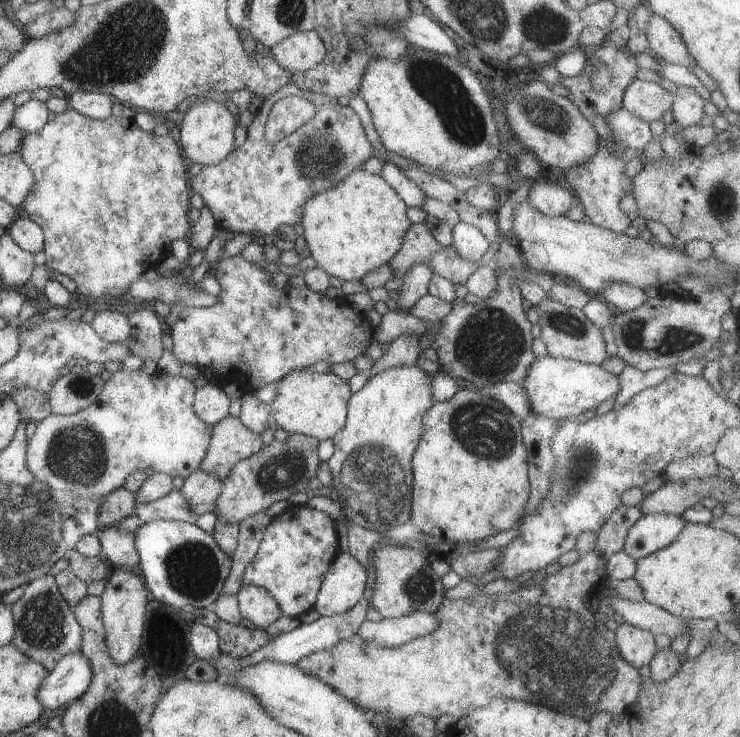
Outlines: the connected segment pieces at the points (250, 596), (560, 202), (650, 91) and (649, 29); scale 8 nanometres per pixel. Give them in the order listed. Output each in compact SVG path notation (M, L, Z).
M245 584L235 596L241 617L259 629L267 628L281 617L275 600L261 586Z
M537 179L530 187L526 197L531 208L539 210L546 216L566 215L567 210L574 204L574 198L566 189L559 184Z
M634 78L621 96L622 108L631 114L639 116L641 120L650 123L661 119L665 110L671 109L673 91L666 92L655 82L646 82Z
M652 14L648 18L644 34L649 42L648 48L655 53L655 58L659 61L686 69L692 69L696 65L681 36L661 16Z

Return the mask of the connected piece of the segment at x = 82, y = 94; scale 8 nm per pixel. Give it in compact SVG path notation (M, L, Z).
M75 90L66 99L70 109L89 119L103 119L111 115L113 99L105 94Z

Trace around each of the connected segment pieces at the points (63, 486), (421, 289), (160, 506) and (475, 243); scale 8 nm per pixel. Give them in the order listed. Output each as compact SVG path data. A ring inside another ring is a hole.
M121 367L117 372L111 373L111 377L107 382L101 386L101 391L97 394L97 398L89 404L83 410L75 412L75 414L67 415L55 415L50 413L46 418L43 418L35 426L35 432L33 436L26 440L26 466L27 470L33 474L34 480L39 480L43 484L47 484L53 490L69 490L69 492L75 492L77 496L89 496L89 498L99 498L110 494L113 490L121 487L125 478L135 470L145 468L151 468L154 473L164 473L169 477L181 476L185 479L189 474L192 474L195 470L198 470L199 462L201 458L205 456L205 450L209 446L209 440L211 439L212 426L202 422L197 418L195 412L193 412L193 396L195 396L195 386L187 378L181 376L171 376L165 372L160 372L158 369L153 374L147 374L142 367L135 371L125 371Z
M425 262L413 264L400 279L401 288L398 290L399 298L396 300L397 306L394 310L409 313L411 304L427 293L427 284L429 284L431 276L433 276L433 272Z
M179 489L152 502L134 502L134 514L141 523L168 519L195 524L195 519L199 516L193 514L189 504L179 494Z
M462 221L452 228L452 236L452 246L457 256L467 262L479 262L481 256L491 247L489 240L477 228Z

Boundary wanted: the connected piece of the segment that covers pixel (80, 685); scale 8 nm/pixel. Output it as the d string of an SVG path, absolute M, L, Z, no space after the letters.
M73 650L63 654L57 664L41 680L37 690L37 700L43 709L56 713L63 709L66 703L79 698L91 682L91 664L81 654L81 650Z

